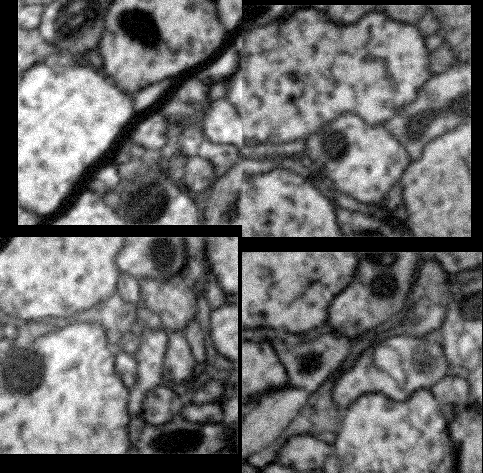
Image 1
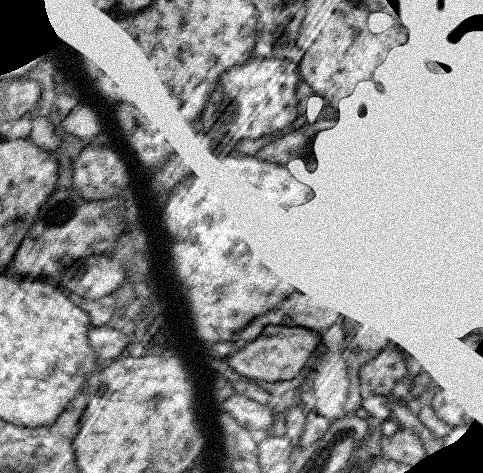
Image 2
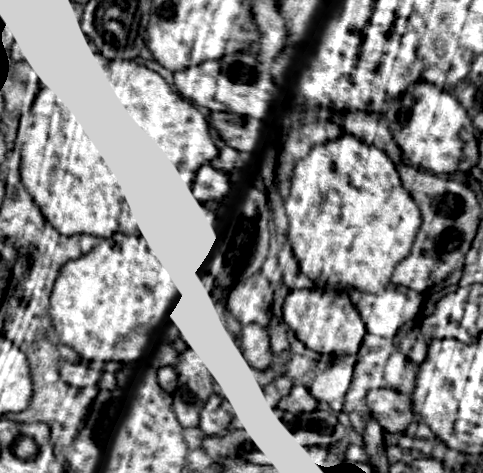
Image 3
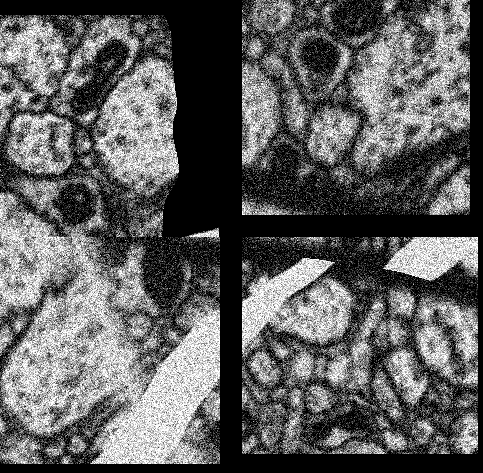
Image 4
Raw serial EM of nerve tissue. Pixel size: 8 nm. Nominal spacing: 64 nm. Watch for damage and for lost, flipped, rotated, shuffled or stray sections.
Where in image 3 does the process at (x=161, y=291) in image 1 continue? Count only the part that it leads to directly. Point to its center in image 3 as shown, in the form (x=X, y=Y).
(x=253, y=303)

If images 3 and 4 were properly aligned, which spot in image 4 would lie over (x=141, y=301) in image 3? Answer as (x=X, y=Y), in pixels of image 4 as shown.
(x=85, y=346)

